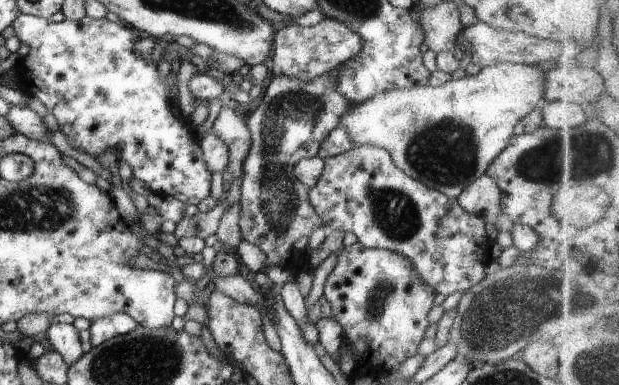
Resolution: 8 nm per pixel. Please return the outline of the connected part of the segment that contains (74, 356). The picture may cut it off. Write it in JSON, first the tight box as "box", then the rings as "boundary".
{"box":[46,323,86,366],"boundary":[[[66,323],[51,324],[46,330],[46,336],[54,350],[70,366],[86,351],[86,345],[80,341],[78,329]]]}

